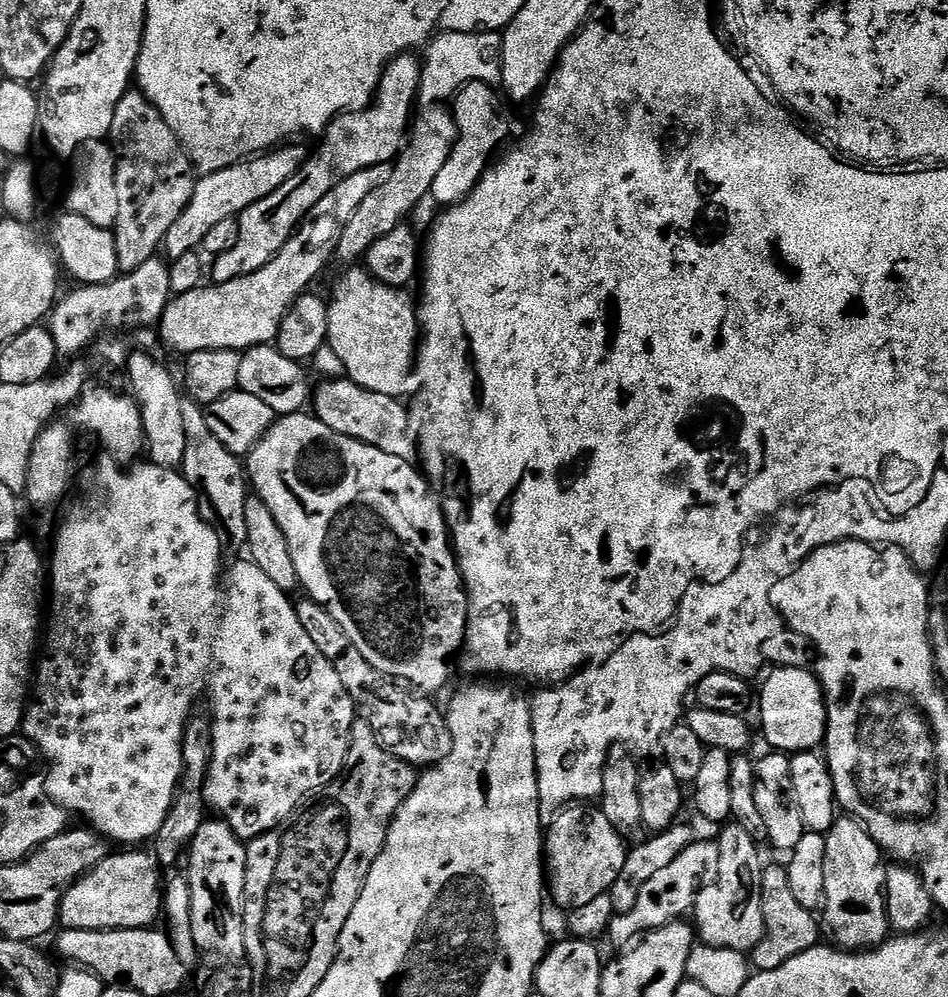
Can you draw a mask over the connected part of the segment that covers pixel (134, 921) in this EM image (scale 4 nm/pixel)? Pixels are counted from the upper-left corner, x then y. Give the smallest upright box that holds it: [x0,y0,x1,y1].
[60,850,162,930]

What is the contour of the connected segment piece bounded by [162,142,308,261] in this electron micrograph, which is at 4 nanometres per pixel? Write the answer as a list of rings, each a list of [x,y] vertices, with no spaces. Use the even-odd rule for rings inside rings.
[[[288,142],[275,150],[256,154],[251,158],[237,159],[222,170],[201,175],[186,210],[178,214],[174,226],[170,226],[164,236],[163,255],[173,261],[182,258],[182,254],[197,251],[203,245],[206,234],[210,234],[210,226],[223,222],[225,218],[237,218],[241,212],[254,206],[254,202],[262,202],[266,194],[274,194],[274,190],[278,190],[278,186],[282,186],[286,178],[293,176],[307,159],[307,151],[304,152],[302,147],[294,145],[295,143]]]

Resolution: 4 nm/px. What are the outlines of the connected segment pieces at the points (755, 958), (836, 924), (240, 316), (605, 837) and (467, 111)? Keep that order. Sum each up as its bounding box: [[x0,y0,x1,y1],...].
[[750,863,822,972],[822,815,889,950],[158,166,388,354],[546,806,630,910],[430,80,508,206]]

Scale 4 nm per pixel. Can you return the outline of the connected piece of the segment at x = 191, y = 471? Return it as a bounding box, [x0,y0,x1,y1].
[182,398,250,545]

